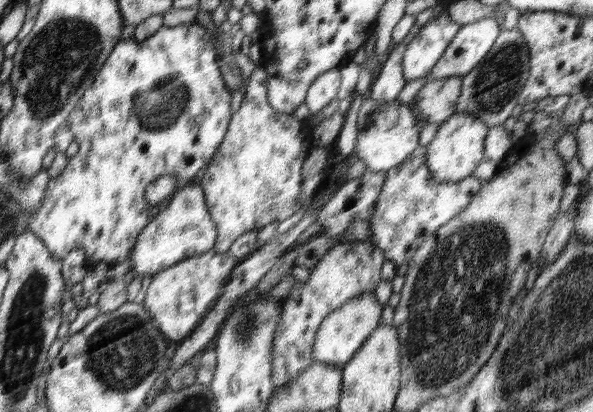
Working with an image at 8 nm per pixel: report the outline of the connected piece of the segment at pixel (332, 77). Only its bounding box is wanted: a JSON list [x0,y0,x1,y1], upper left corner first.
[306,68,341,114]

